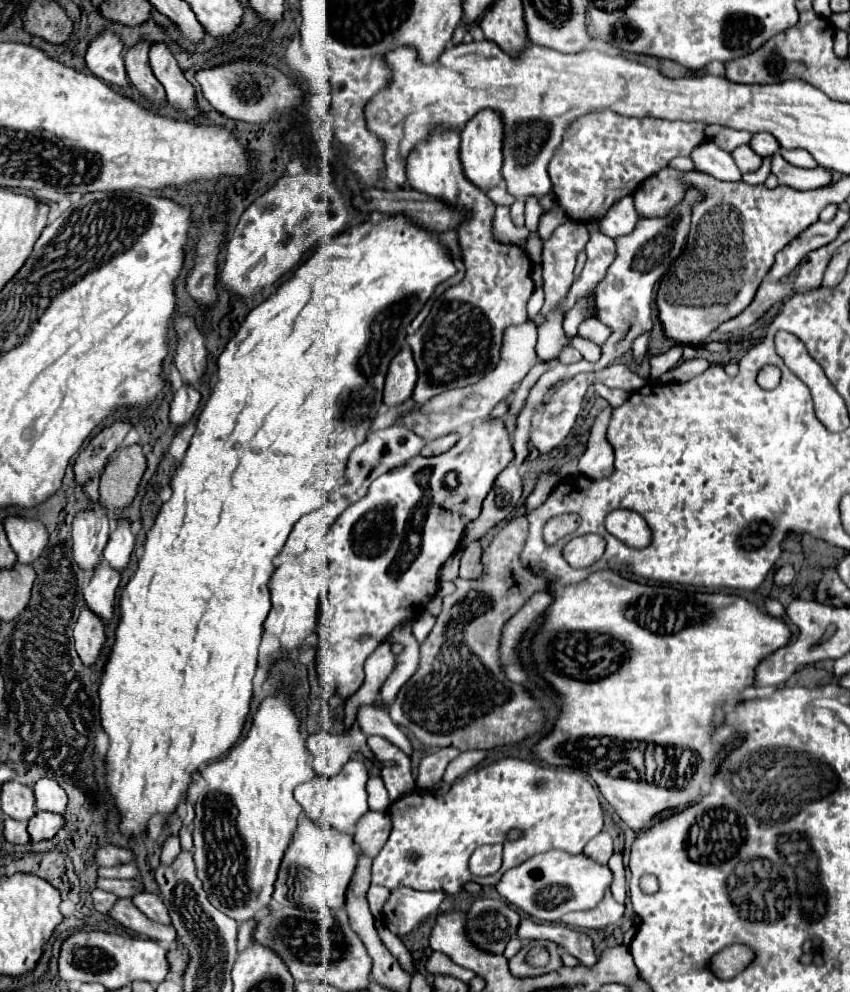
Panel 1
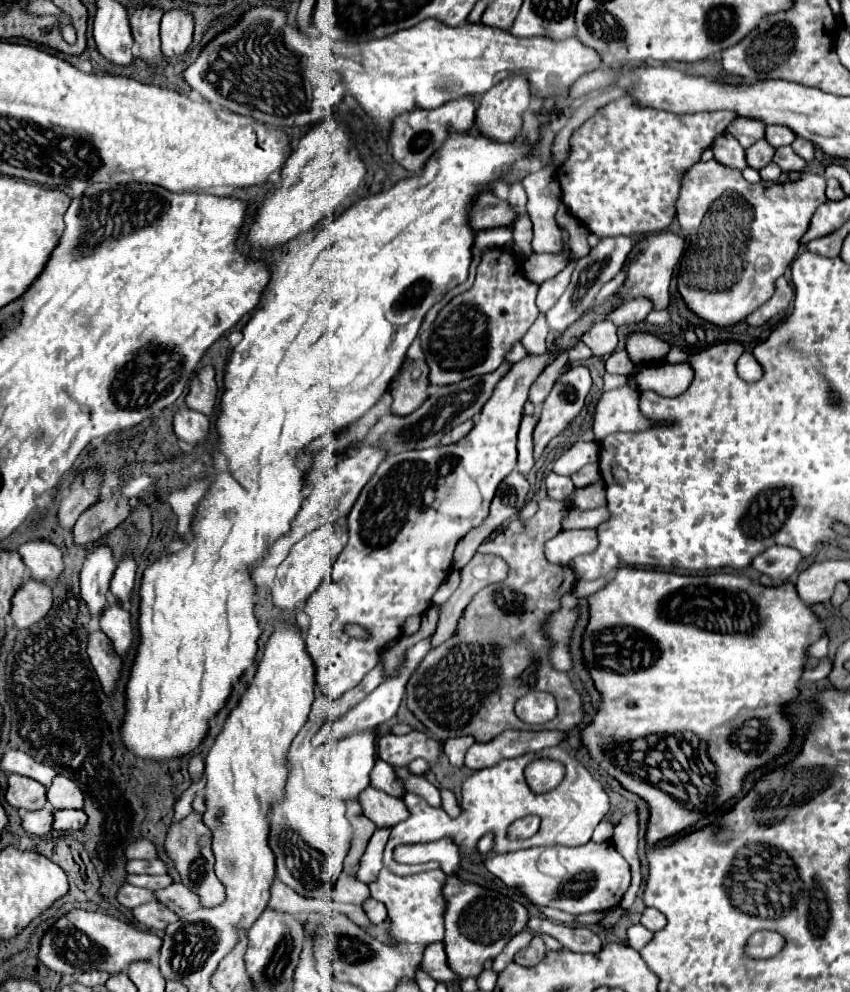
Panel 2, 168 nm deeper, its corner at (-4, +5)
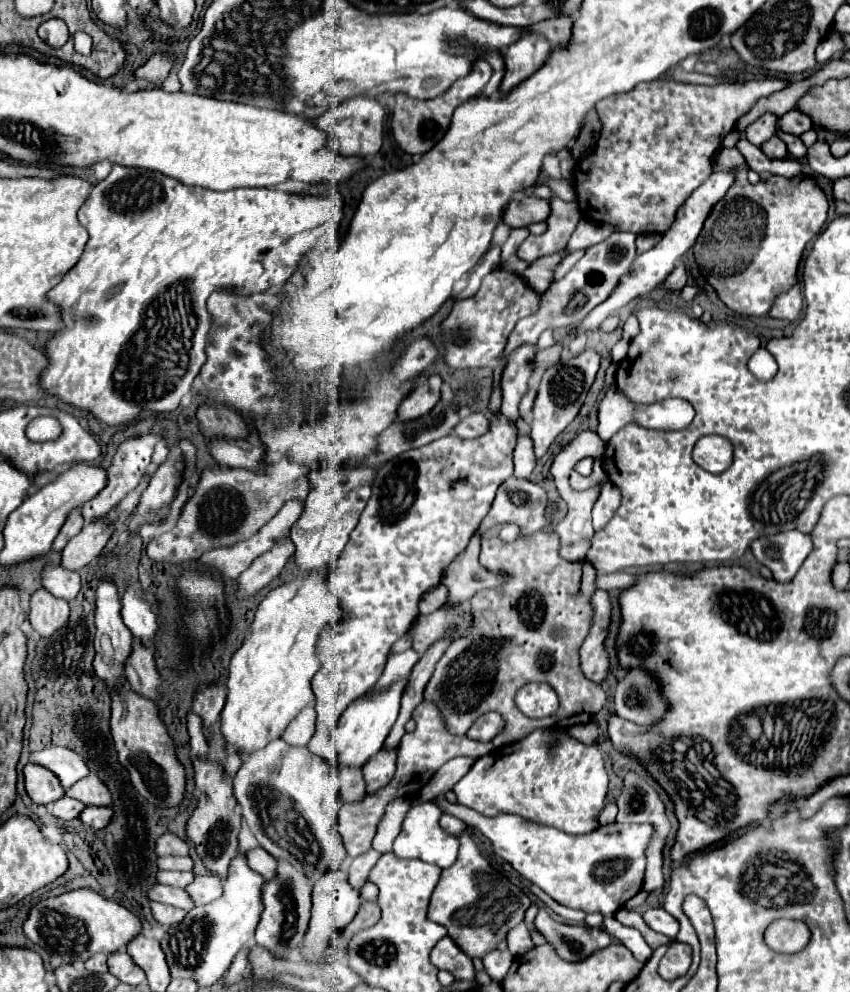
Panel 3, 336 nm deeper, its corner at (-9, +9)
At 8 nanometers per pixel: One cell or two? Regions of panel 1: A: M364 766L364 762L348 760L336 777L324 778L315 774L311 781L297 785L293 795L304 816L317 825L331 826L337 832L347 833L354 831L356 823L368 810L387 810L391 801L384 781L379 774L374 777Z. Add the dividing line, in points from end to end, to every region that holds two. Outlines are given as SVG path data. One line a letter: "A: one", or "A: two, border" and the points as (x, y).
A: two, border (370, 773), (364, 788), (369, 809)

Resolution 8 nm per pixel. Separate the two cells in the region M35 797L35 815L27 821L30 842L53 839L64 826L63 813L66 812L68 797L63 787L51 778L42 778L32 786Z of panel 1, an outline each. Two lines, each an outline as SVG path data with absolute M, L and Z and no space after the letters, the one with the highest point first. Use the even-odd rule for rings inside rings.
M42 778L32 786L35 797L35 812L63 814L68 797L63 787L51 778Z
M35 812L27 821L27 832L30 842L53 839L64 826L63 814L49 812Z

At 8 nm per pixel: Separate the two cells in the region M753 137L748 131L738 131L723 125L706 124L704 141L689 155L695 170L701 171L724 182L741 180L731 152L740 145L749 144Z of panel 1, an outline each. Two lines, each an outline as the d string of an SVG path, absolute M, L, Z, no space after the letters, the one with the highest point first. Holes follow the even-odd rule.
M706 124L704 128L704 141L711 141L719 149L732 152L740 145L749 144L753 137L748 131L738 131L723 125Z
M703 141L692 150L689 155L695 170L701 171L724 182L737 182L741 180L740 173L734 164L731 152L719 149L711 141Z

